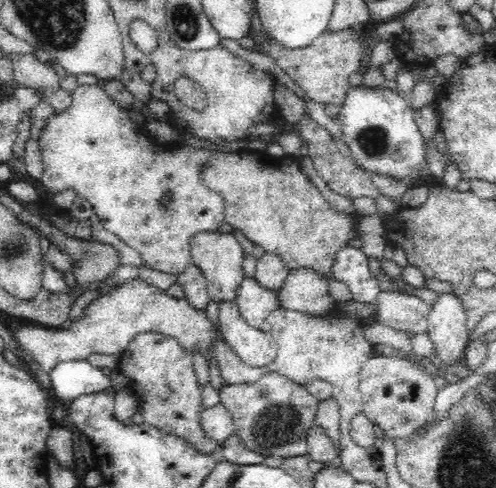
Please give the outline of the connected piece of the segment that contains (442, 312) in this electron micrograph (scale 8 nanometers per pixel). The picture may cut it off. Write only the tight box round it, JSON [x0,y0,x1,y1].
[428,292,472,366]

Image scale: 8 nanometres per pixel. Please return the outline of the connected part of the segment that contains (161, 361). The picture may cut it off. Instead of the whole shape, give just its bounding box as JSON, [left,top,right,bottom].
[116,334,220,456]

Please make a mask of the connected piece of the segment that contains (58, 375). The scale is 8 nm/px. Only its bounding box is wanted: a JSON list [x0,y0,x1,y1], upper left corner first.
[48,362,112,408]

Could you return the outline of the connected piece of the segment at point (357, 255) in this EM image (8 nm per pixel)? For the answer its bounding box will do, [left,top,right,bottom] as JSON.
[330,244,382,304]

